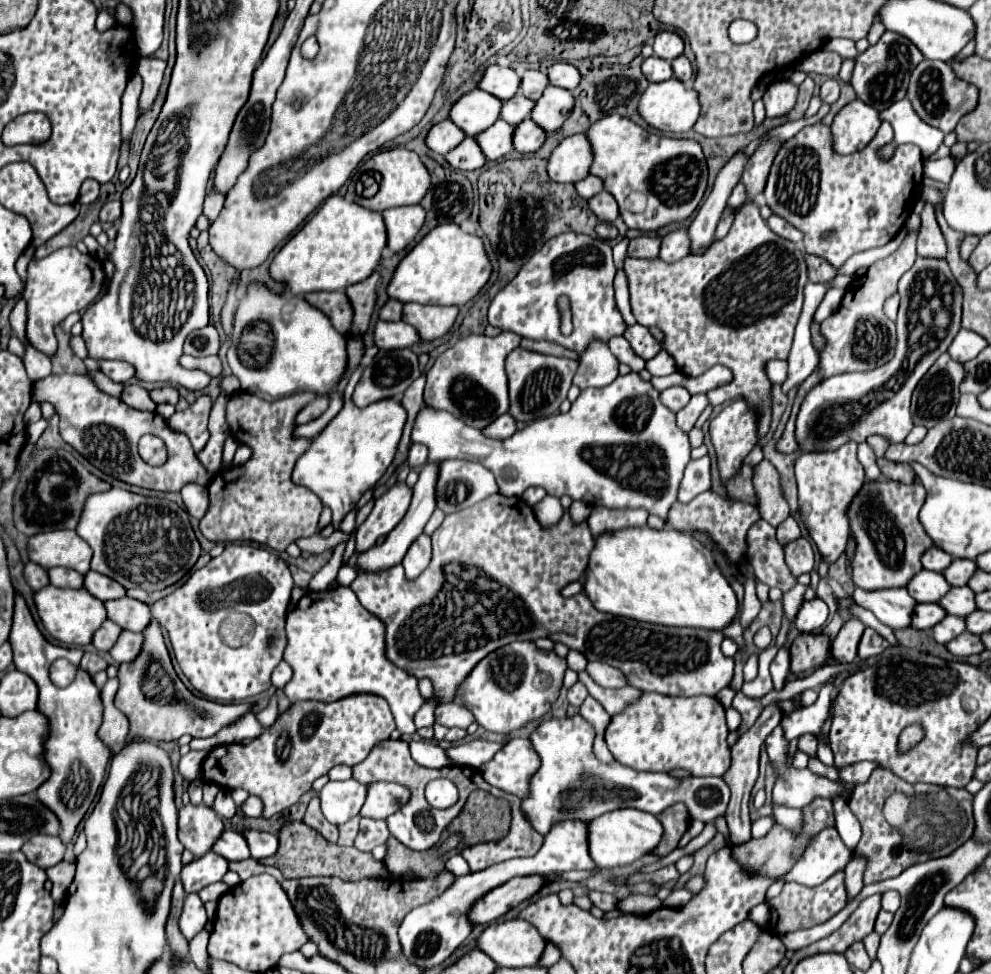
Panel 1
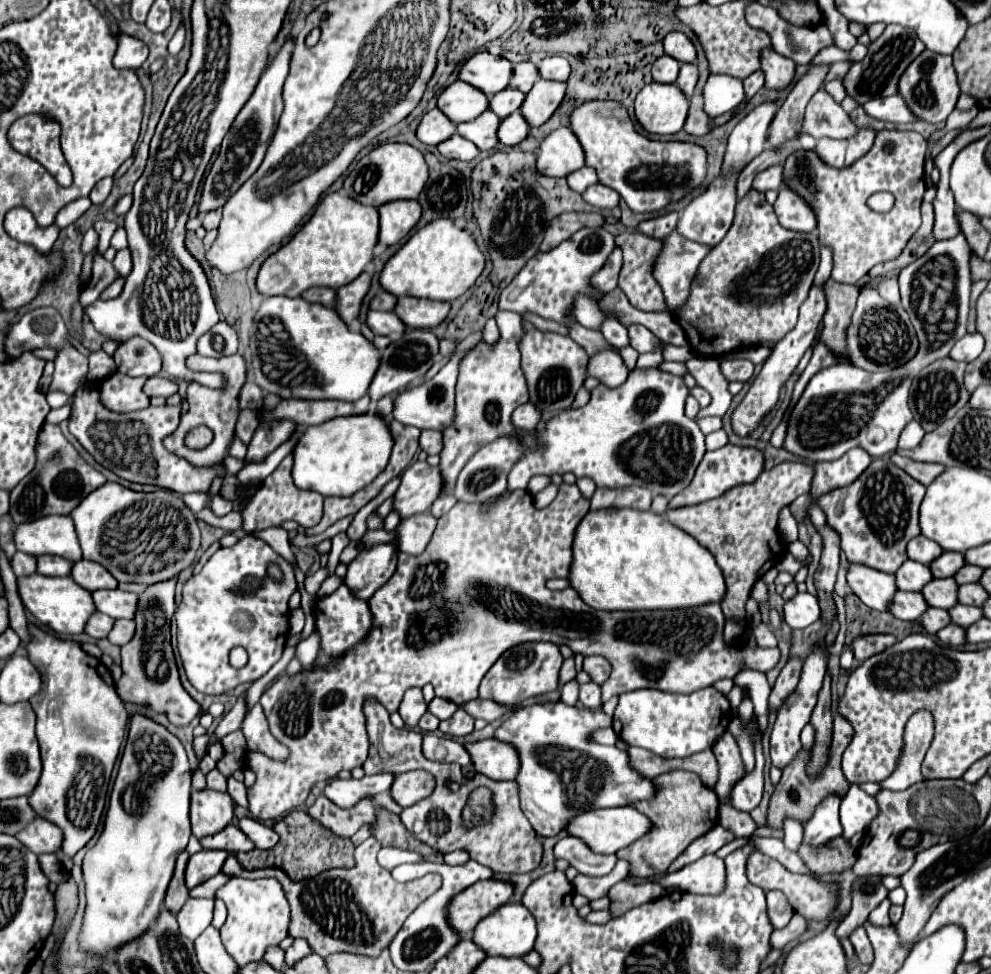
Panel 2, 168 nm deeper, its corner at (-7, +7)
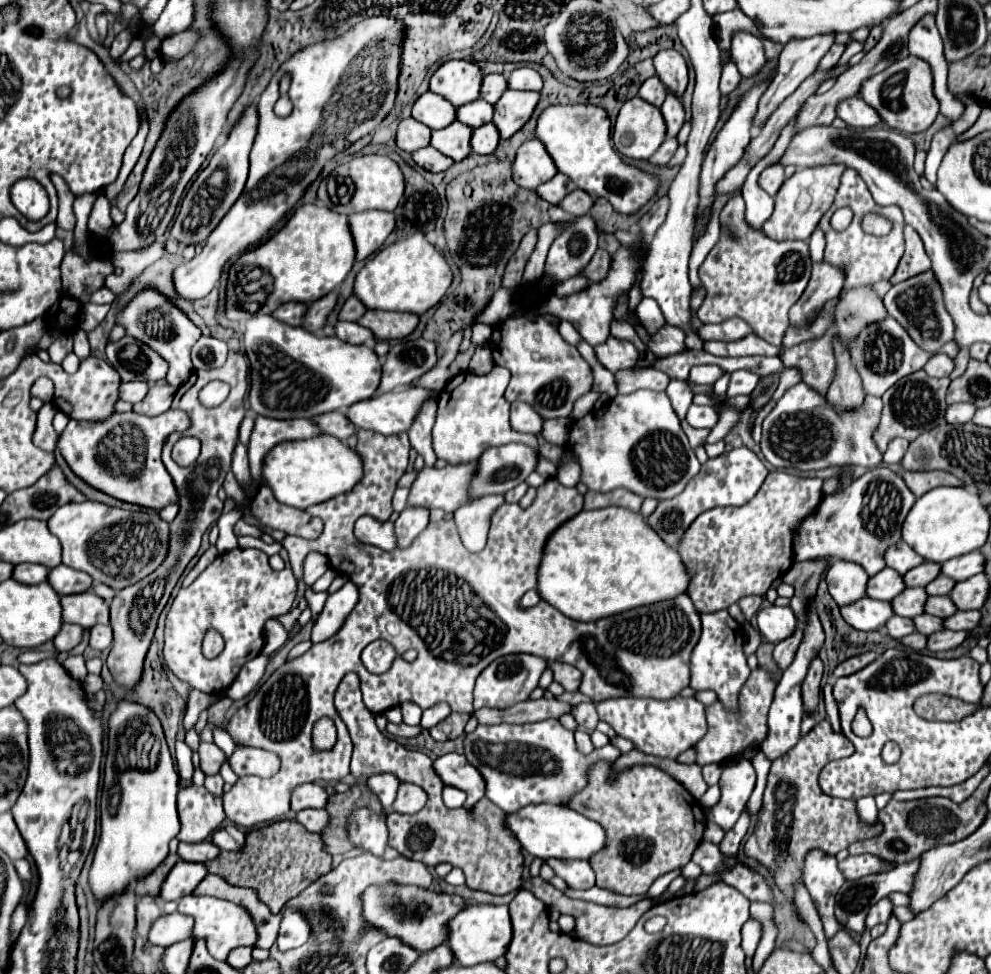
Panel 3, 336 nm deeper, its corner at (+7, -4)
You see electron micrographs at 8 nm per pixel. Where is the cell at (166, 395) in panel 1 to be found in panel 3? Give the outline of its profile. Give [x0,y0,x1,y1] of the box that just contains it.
[119,381,149,403]

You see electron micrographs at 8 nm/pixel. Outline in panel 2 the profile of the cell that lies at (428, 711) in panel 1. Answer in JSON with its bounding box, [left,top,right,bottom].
[427,698,457,720]

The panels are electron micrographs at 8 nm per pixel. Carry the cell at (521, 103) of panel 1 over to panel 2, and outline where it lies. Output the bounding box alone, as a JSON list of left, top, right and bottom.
[491,88,525,118]

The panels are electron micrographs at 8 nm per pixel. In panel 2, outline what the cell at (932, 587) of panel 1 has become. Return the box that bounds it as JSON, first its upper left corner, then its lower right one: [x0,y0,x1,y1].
[895,560,933,592]

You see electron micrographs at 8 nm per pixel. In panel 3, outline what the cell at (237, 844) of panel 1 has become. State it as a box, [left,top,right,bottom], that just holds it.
[177,841,219,863]

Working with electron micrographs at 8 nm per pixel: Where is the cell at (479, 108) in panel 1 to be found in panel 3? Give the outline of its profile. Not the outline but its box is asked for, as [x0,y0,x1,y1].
[411,91,455,129]

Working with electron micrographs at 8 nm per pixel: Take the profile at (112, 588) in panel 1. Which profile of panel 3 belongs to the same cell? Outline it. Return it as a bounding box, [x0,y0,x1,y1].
[47,565,93,595]

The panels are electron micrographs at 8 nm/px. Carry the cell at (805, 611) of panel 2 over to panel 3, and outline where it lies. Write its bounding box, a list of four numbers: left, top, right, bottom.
[757,605,797,643]

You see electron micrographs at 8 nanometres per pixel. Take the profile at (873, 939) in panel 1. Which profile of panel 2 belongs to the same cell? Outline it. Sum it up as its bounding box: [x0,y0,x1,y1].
[869,900,891,928]

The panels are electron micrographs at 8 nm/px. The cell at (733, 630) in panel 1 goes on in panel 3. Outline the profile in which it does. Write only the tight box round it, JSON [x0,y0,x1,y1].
[677,471,823,613]

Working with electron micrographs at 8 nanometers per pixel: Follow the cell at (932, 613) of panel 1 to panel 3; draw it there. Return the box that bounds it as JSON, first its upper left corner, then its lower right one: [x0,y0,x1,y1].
[841,597,893,631]

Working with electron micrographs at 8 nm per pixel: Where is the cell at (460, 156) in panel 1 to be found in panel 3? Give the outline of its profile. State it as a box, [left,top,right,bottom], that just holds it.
[411,147,453,173]

